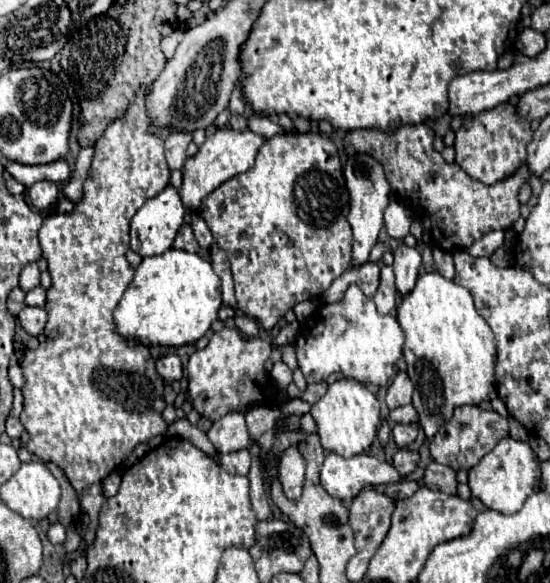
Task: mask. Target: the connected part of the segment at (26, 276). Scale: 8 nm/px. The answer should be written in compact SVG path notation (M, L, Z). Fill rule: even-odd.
M28 263L26 267L24 267L24 271L20 273L20 289L22 291L30 291L30 289L34 289L34 287L38 287L40 285L40 269L38 269L38 265L36 263Z

